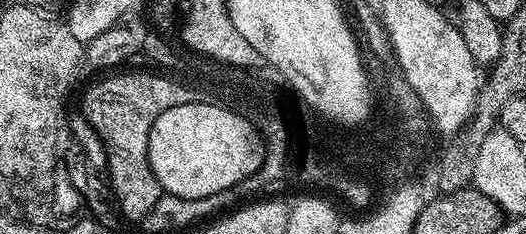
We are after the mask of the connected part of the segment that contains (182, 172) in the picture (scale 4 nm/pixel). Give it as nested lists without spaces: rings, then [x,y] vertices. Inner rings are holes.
[[[189,103],[180,104],[179,107],[175,108],[167,108],[167,112],[163,112],[155,120],[155,124],[149,133],[149,163],[153,169],[155,180],[159,180],[159,184],[164,193],[170,194],[171,196],[186,198],[187,200],[195,200],[203,196],[211,196],[215,192],[223,192],[224,189],[231,189],[233,185],[237,185],[245,179],[254,177],[260,169],[263,156],[261,152],[257,152],[257,138],[255,135],[257,134],[247,119],[244,119],[241,115],[237,115],[235,111],[229,111],[227,107],[207,103]]]

